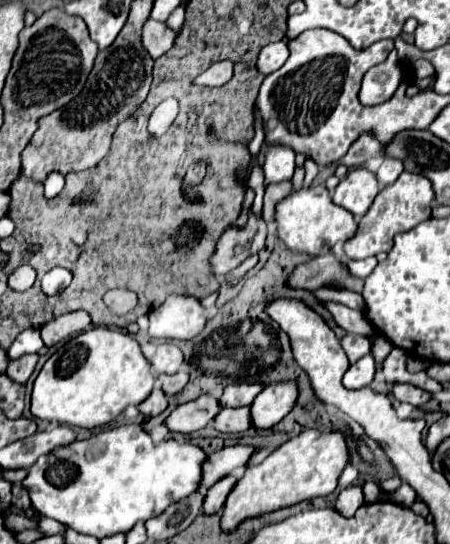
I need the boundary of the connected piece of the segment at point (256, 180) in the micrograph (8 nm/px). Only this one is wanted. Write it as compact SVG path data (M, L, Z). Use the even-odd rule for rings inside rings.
M255 165L251 177L249 177L249 187L255 191L255 203L253 203L253 213L257 213L257 217L261 215L261 207L263 207L263 173L261 167Z

